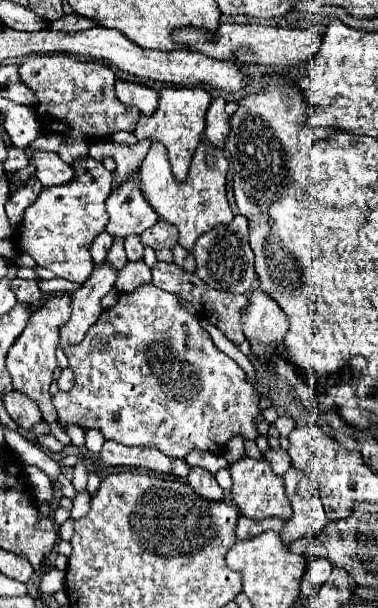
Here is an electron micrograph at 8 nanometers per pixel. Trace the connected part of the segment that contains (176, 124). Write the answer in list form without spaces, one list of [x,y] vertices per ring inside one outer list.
[[[196,86],[196,88],[162,88],[160,96],[158,96],[158,108],[154,114],[140,116],[140,122],[136,124],[136,138],[150,138],[154,142],[162,142],[168,150],[168,158],[172,164],[172,172],[178,180],[186,178],[194,148],[198,146],[198,142],[202,140],[204,134],[204,126],[206,126],[206,110],[210,106],[210,92]]]

